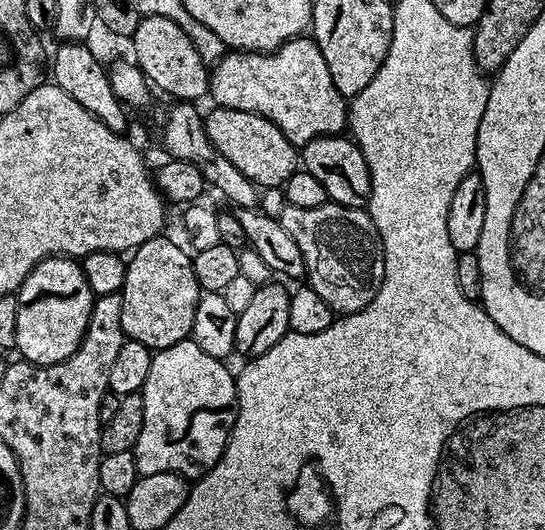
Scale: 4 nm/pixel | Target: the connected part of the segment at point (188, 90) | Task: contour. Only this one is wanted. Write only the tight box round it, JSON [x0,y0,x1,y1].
[130,16,210,104]

